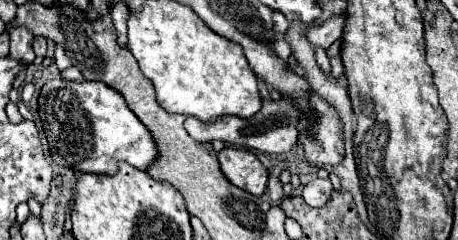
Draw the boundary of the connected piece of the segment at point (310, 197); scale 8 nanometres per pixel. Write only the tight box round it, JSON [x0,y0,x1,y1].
[303,179,333,207]

